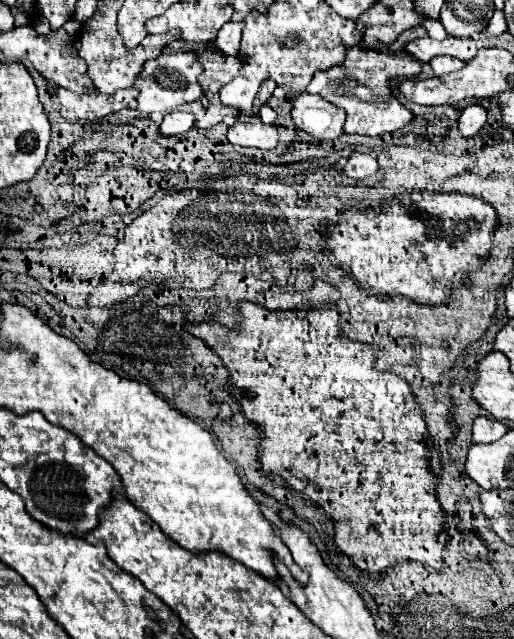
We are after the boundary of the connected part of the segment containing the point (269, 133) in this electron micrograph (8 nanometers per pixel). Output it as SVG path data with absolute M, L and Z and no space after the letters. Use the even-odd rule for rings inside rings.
M245 118L245 120L237 120L229 128L227 140L239 146L255 146L263 150L273 150L277 146L279 136L275 126L263 124L259 118Z

